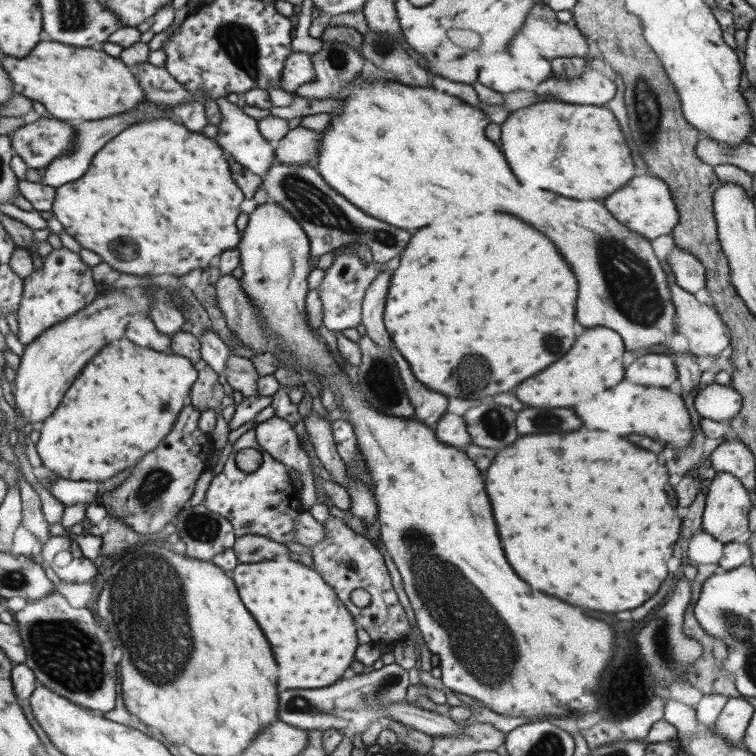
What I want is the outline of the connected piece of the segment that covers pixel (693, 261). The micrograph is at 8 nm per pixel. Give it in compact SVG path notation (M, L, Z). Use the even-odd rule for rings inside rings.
M674 247L667 253L666 261L671 265L673 271L673 283L692 294L706 288L707 273L698 257Z

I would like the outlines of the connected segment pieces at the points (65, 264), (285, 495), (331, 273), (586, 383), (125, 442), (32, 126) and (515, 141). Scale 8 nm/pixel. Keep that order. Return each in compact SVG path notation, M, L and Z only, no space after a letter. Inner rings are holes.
M64 246L53 249L52 253L44 256L44 266L34 270L31 276L24 279L24 292L20 300L20 308L16 312L18 321L18 337L23 345L31 344L40 334L66 317L76 314L80 309L92 303L100 292L93 278L92 267L102 262L98 254L82 249L79 254L68 251Z
M253 429L242 434L232 445L224 469L211 481L202 504L231 522L235 538L258 534L283 545L296 541L296 516L304 508L300 492L289 476L289 469L260 446ZM244 448L256 448L262 454L263 462L254 472L242 471L234 461L236 454Z
M346 248L336 253L334 263L325 272L322 284L316 288L322 300L324 326L336 333L346 328L356 328L362 322L361 308L366 290L383 272L383 265L374 260L365 262L357 255L356 249Z
M588 328L576 338L576 344L564 358L548 366L544 372L524 380L516 388L516 396L530 408L572 408L582 404L624 378L624 346L618 332L612 332L610 328Z
M126 338L118 340L116 344L110 344L110 346L102 348L102 350L86 364L86 368L82 370L82 374L76 378L76 382L72 384L72 388L66 392L66 396L64 396L64 400L60 402L60 406L37 427L40 431L40 438L38 443L36 443L36 450L43 465L62 479L91 481L103 484L105 480L111 479L112 476L116 476L116 474L120 474L120 472L124 472L124 470L130 468L130 466L134 466L144 454L152 452L152 450L168 436L168 432L172 430L178 414L180 414L180 411L185 407L184 398L190 394L190 388L192 388L192 384L196 382L196 378L198 378L198 371L194 368L191 360L184 358L184 356L176 354L170 356L170 354L154 352L154 350L150 348L138 348L138 346L134 346L134 344L132 344L130 340L126 340Z
M41 117L14 132L11 138L16 154L28 168L42 171L46 164L66 154L76 138L74 124L56 117Z
M539 97L538 102L512 112L500 124L500 139L504 158L516 178L522 182L510 186L510 212L516 208L514 192L520 190L520 194L516 196L520 204L520 220L524 218L528 220L528 224L532 224L532 228L540 228L544 236L546 228L558 228L554 222L548 226L548 220L556 218L554 212L560 204L560 200L556 202L556 196L562 196L564 200L594 200L602 204L602 200L612 192L624 188L634 174L635 150L628 144L612 111L602 105L570 104Z

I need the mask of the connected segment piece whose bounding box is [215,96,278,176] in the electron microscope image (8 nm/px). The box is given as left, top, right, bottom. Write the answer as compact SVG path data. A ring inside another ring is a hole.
M222 96L215 100L222 113L222 120L218 125L216 141L223 151L231 154L242 166L257 175L264 175L272 164L278 163L274 155L274 143L266 140L258 130L258 121L248 116L236 104L230 103L227 97Z

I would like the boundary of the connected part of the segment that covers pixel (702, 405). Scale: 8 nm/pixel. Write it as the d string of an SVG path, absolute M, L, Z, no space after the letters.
M714 382L696 393L694 407L703 418L731 420L740 412L742 399L734 387Z

